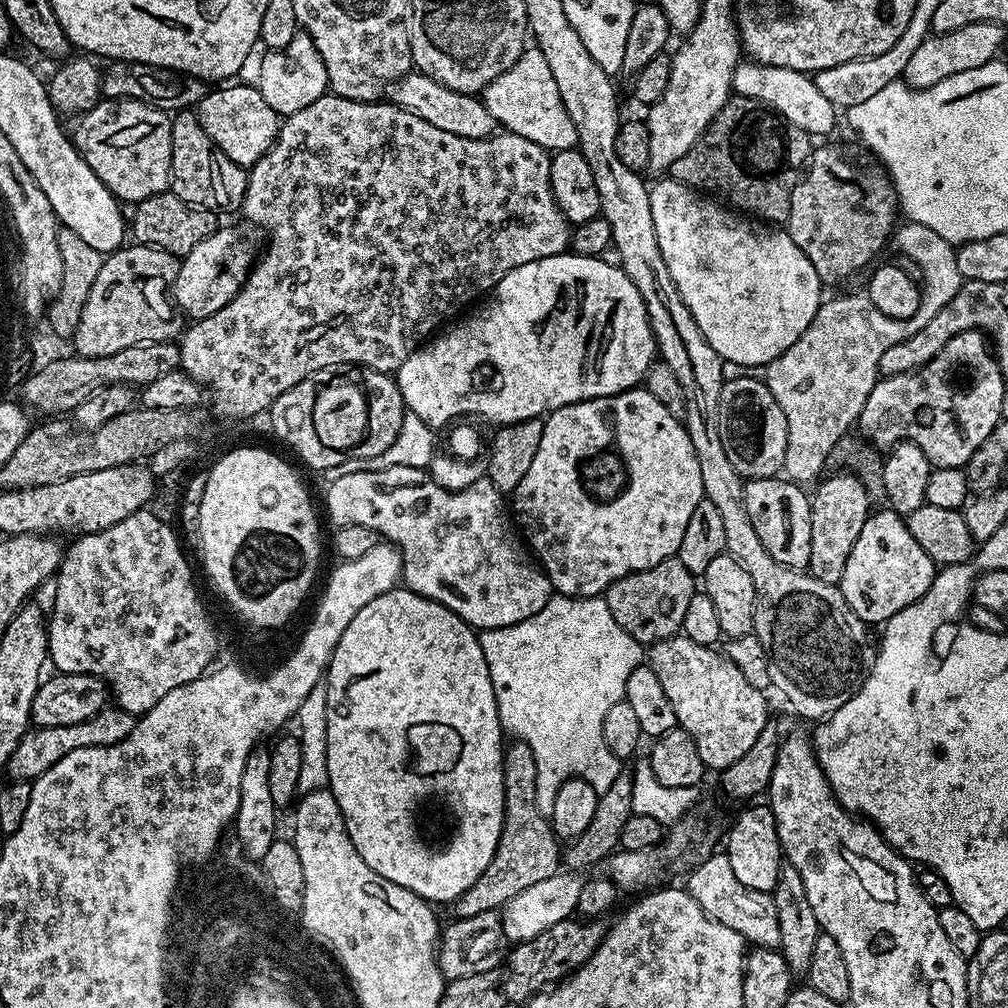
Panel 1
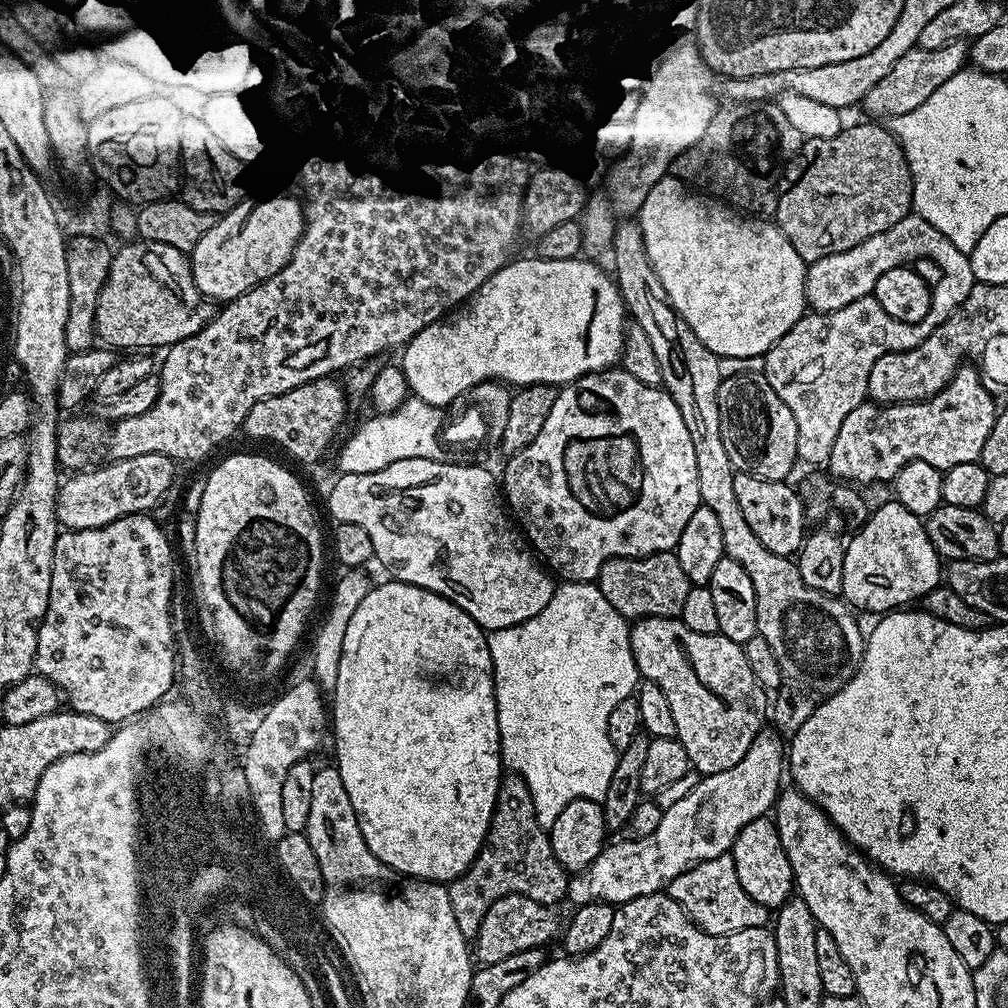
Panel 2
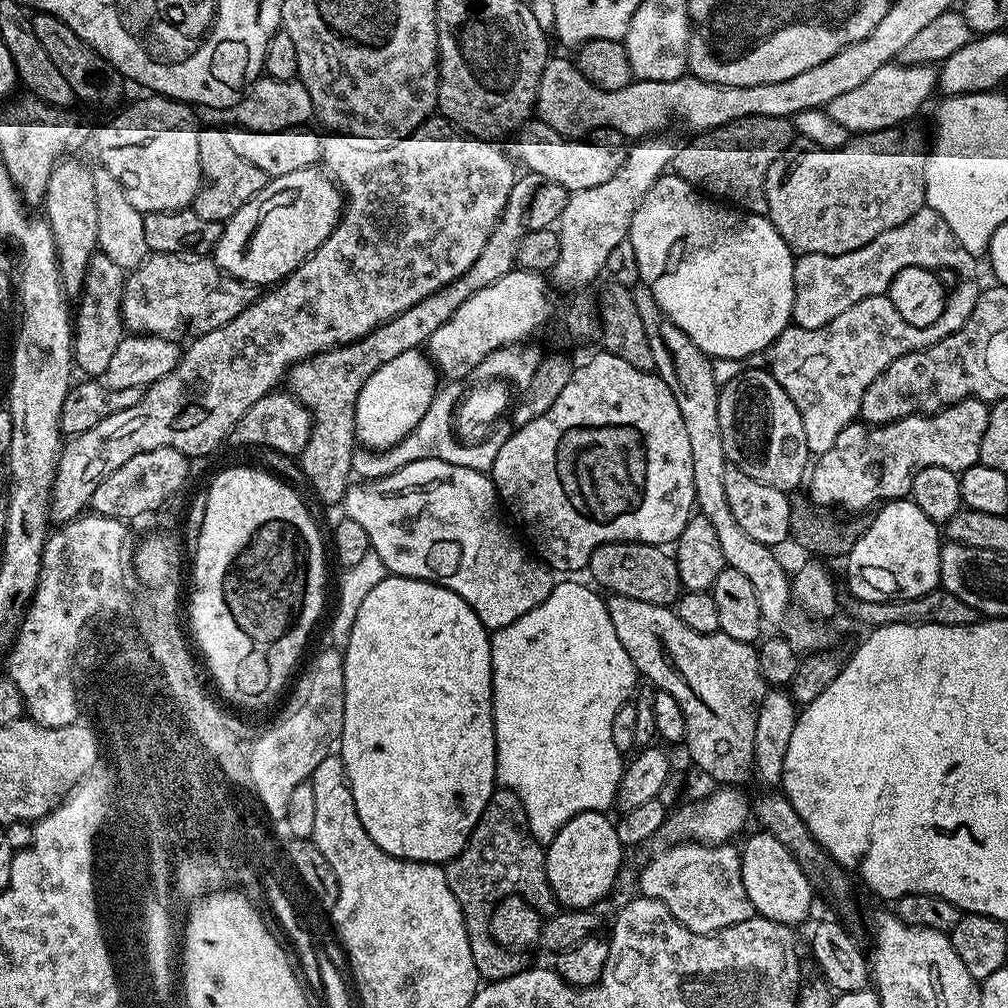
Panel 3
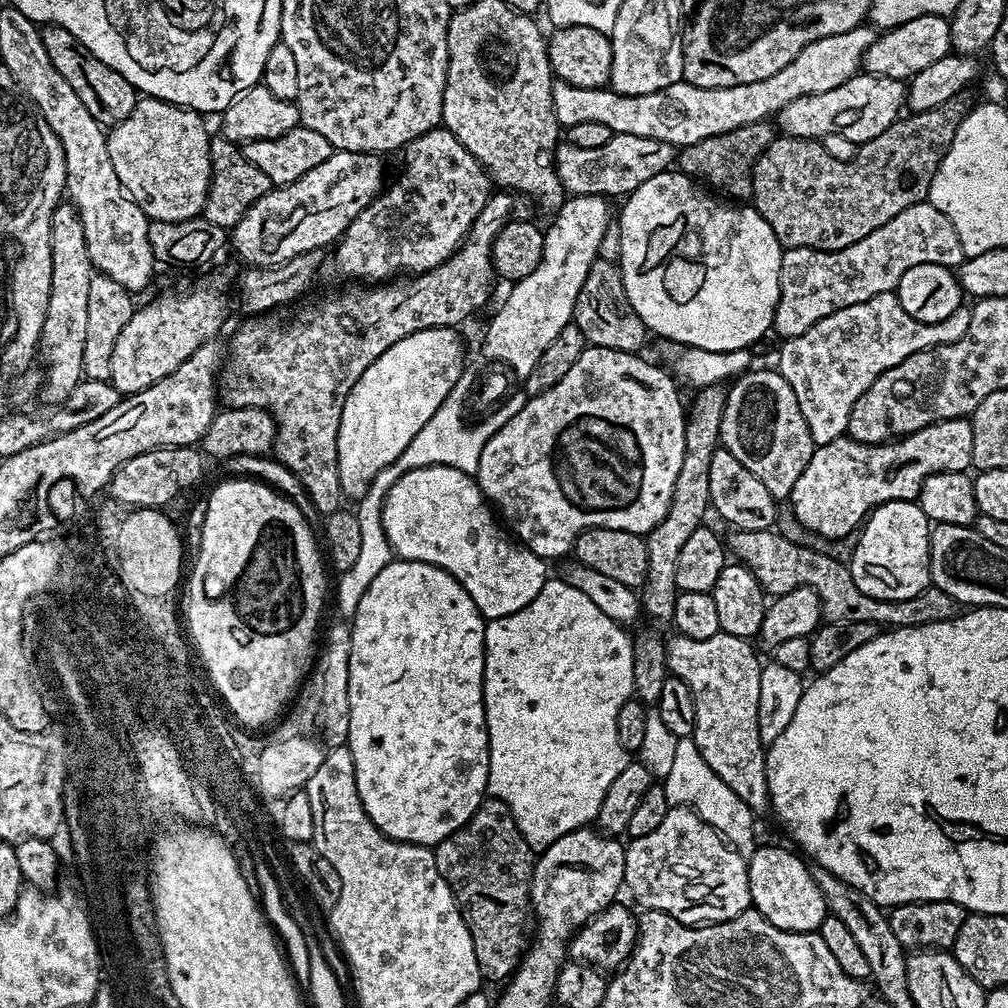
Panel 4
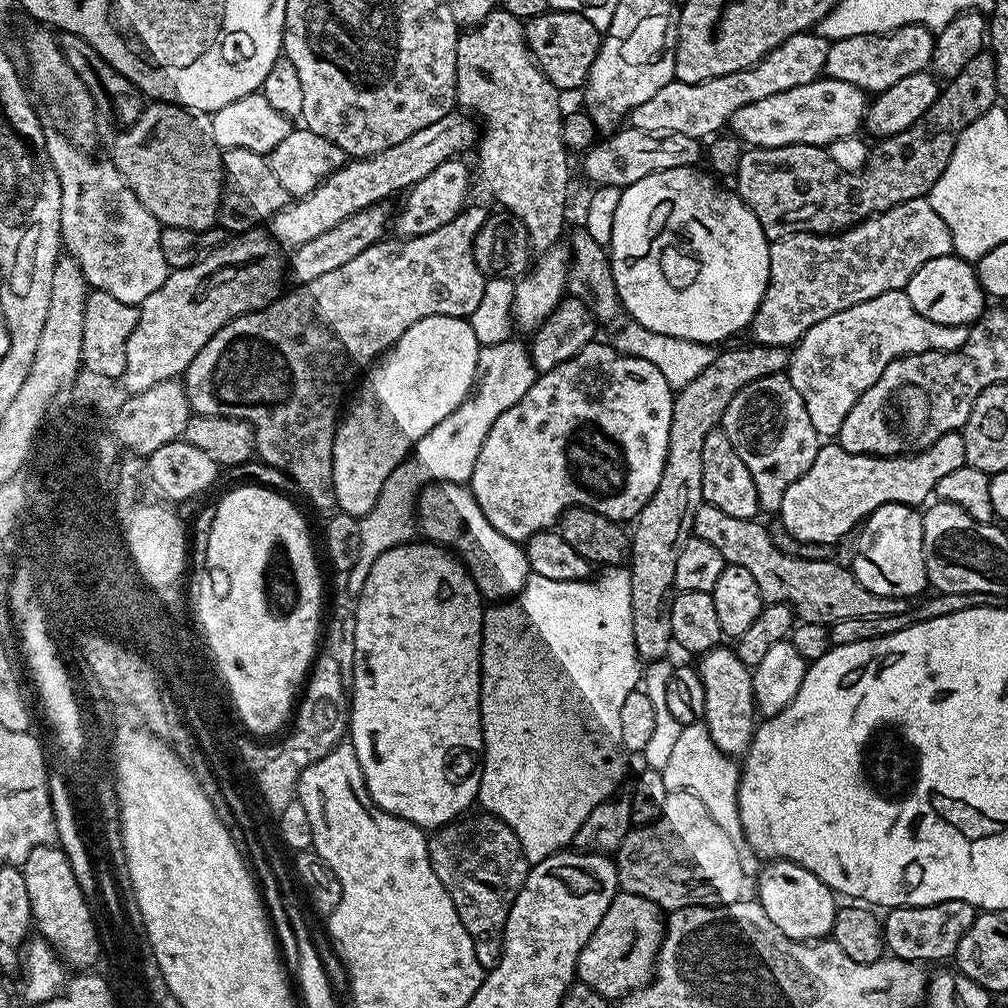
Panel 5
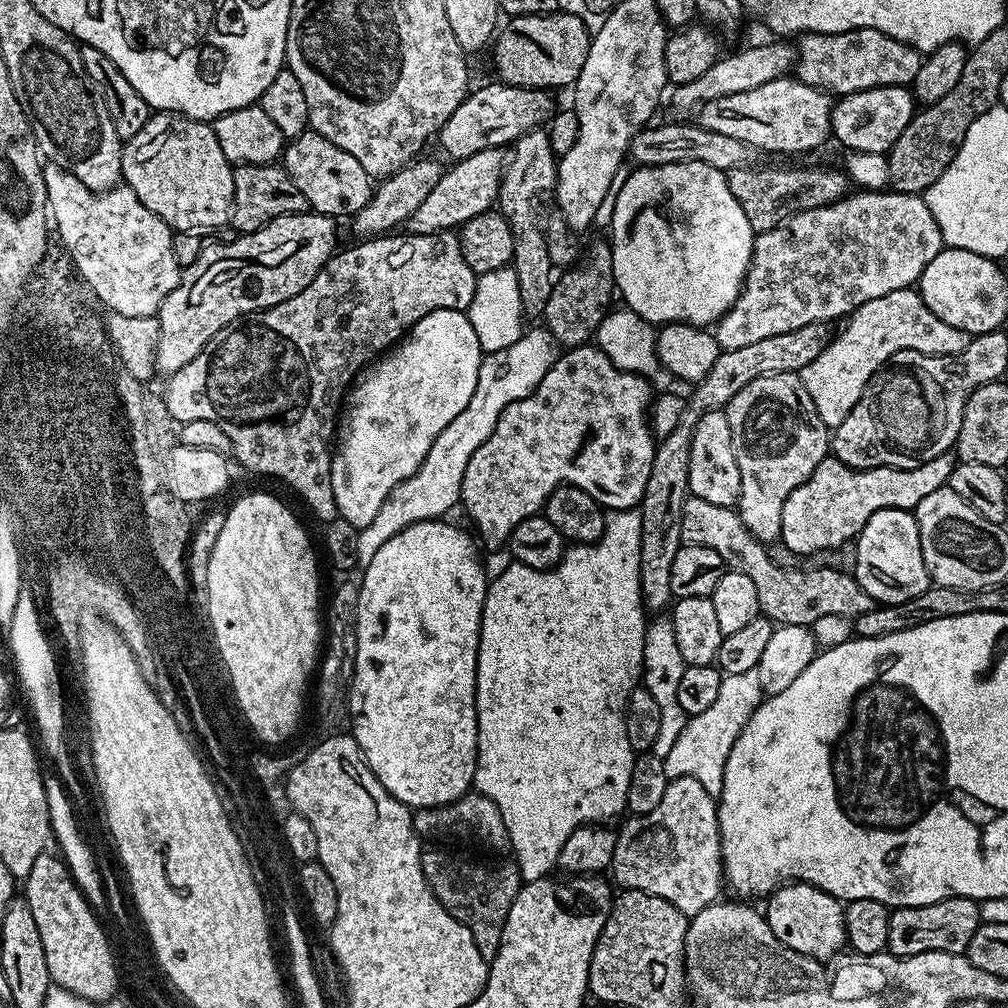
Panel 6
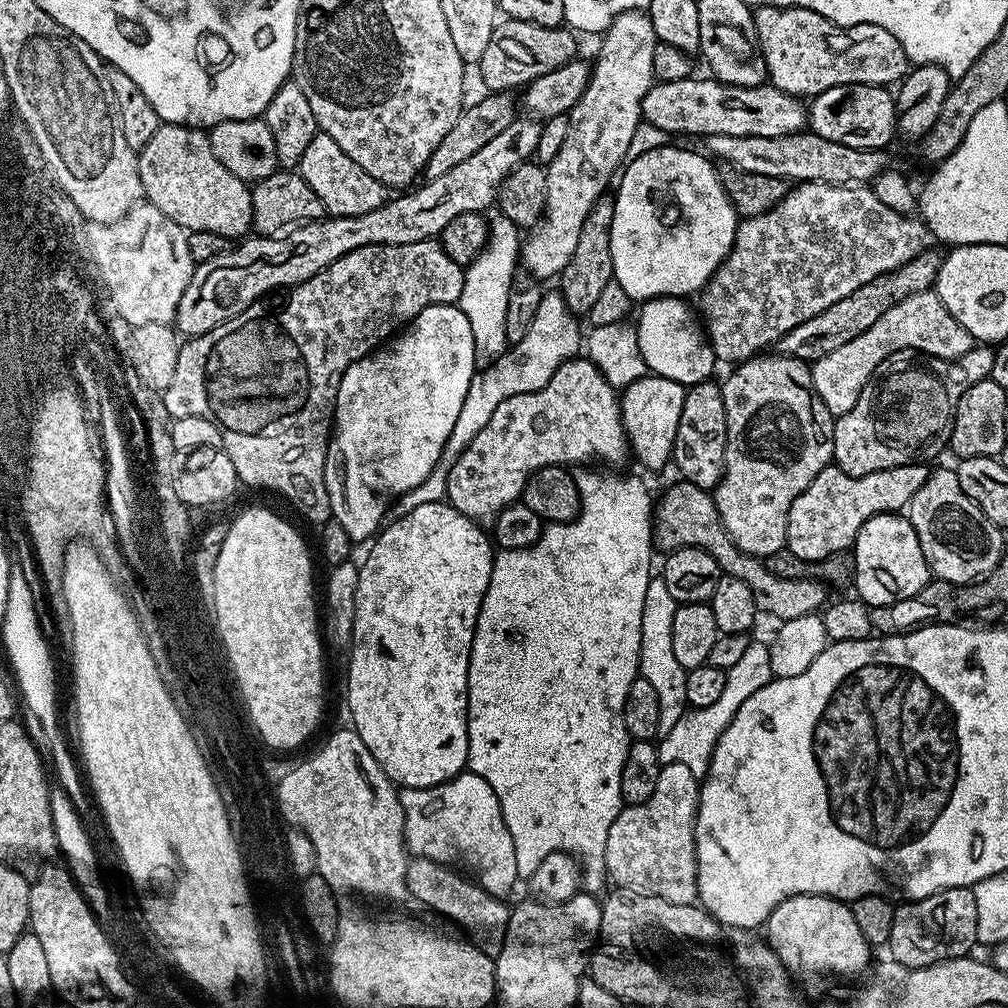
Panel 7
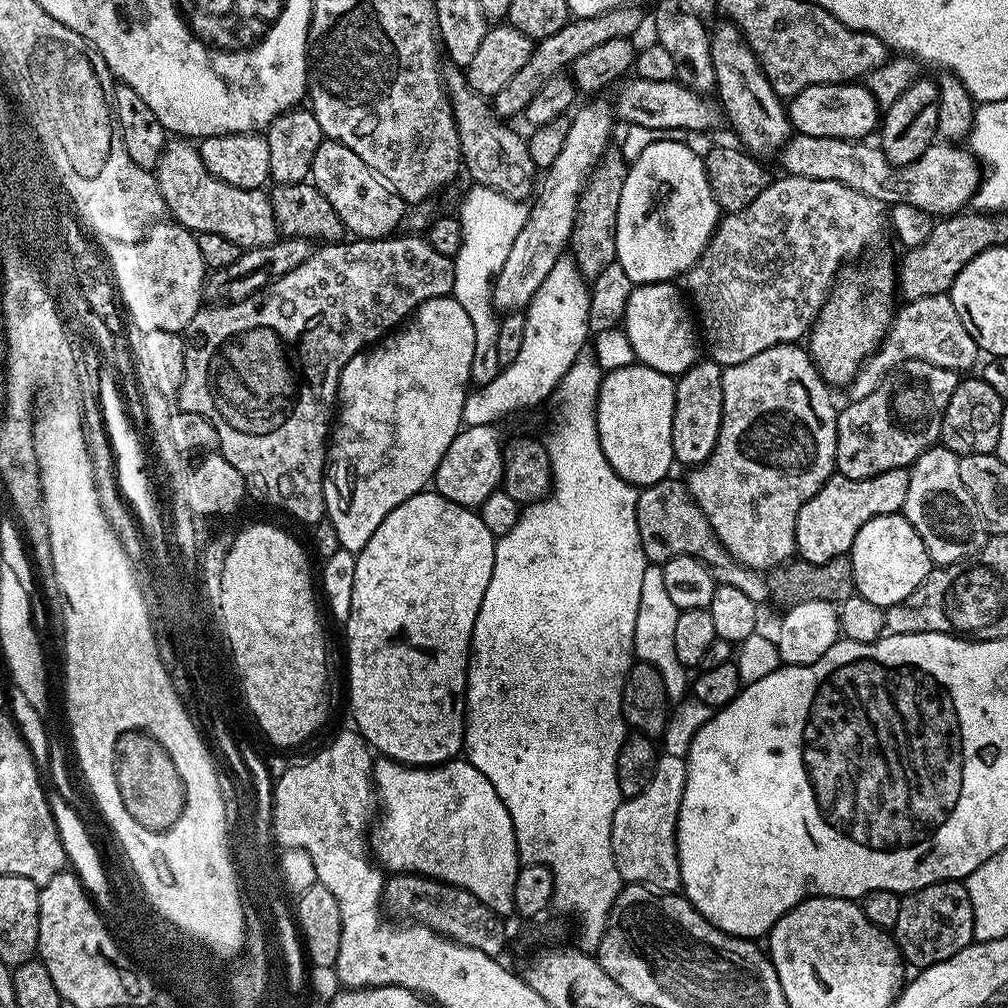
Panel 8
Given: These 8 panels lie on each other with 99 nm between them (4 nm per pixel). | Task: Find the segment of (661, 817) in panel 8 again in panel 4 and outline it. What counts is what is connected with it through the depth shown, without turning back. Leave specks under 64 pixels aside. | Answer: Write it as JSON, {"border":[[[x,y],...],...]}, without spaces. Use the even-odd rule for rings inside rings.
{"border":[[[669,807],[666,818],[662,818],[662,823],[651,834],[642,834],[641,836],[629,839],[624,850],[624,888],[632,891],[632,896],[641,905],[644,910],[654,912],[665,912],[674,919],[681,920],[684,924],[699,926],[705,922],[709,924],[720,924],[724,920],[733,920],[738,914],[749,911],[752,903],[752,895],[748,889],[748,865],[746,861],[729,847],[723,835],[713,829],[707,822],[703,821],[695,809],[690,807]]]}

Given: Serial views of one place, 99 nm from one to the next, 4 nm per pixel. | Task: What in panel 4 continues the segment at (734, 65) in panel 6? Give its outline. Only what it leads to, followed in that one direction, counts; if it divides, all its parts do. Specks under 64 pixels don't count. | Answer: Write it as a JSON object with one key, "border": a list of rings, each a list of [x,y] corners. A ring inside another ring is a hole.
{"border":[[[868,26],[846,34],[818,38],[818,42],[810,42],[810,46],[803,48],[794,62],[782,66],[778,74],[742,86],[703,88],[681,82],[654,90],[654,94],[627,96],[613,92],[608,86],[583,88],[556,80],[552,85],[552,105],[556,121],[565,129],[574,126],[574,122],[602,122],[610,126],[614,134],[621,132],[638,138],[658,138],[673,146],[693,144],[702,142],[702,138],[714,138],[714,134],[726,134],[726,130],[738,130],[738,126],[767,121],[794,102],[794,98],[823,94],[825,90],[834,90],[834,86],[842,86],[842,82],[861,71],[864,52],[876,38],[877,33]]]}

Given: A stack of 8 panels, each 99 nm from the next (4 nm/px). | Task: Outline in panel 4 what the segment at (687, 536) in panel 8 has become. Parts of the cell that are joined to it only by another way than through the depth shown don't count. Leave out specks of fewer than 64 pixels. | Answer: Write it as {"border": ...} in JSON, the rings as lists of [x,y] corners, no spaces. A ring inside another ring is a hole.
{"border":[[[746,530],[729,531],[726,544],[737,561],[749,568],[769,597],[790,594],[795,588],[812,588],[818,594],[824,611],[823,619],[829,624],[874,624],[885,629],[914,628],[953,620],[958,616],[958,605],[946,590],[930,586],[921,596],[912,600],[879,600],[858,590],[852,569],[847,563],[834,561],[825,554],[815,553],[803,546],[796,546],[780,536],[776,530],[766,532]]]}

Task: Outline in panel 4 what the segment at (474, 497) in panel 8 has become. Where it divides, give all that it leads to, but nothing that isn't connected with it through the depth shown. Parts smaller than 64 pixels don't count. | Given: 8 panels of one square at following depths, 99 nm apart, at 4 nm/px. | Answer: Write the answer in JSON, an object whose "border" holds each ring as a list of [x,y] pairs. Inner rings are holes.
{"border":[[[585,347],[578,362],[570,366],[570,371],[564,377],[554,382],[550,390],[539,392],[537,396],[528,396],[525,404],[521,408],[517,407],[505,424],[488,439],[486,446],[482,446],[482,458],[478,462],[478,470],[474,474],[474,479],[484,491],[485,500],[510,529],[511,535],[525,548],[541,556],[545,562],[553,562],[552,560],[556,559],[559,561],[567,557],[575,549],[576,539],[586,530],[609,528],[610,530],[647,534],[656,529],[657,524],[662,522],[662,518],[666,518],[670,510],[674,498],[674,486],[678,482],[678,472],[682,470],[682,458],[686,450],[686,428],[684,426],[686,404],[680,401],[680,392],[676,389],[675,382],[658,365],[651,364],[642,357],[643,355],[635,352]]]}

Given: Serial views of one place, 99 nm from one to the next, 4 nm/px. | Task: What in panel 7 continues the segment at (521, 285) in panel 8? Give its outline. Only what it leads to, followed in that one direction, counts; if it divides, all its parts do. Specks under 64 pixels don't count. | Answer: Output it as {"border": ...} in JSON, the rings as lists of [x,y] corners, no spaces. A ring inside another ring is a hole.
{"border":[[[647,11],[618,14],[607,32],[603,33],[602,40],[604,45],[592,64],[592,80],[586,86],[582,98],[578,98],[572,111],[567,113],[566,142],[562,142],[562,150],[558,150],[556,157],[546,165],[544,214],[525,235],[528,237],[525,240],[523,237],[518,248],[518,260],[523,271],[525,268],[526,271],[533,272],[533,277],[538,280],[555,279],[563,272],[566,262],[570,262],[574,249],[578,247],[578,237],[582,235],[582,222],[586,222],[590,210],[609,191],[608,183],[611,180],[613,183],[614,177],[629,159],[633,151],[632,143],[636,140],[636,131],[642,128],[642,98],[646,98],[654,83],[654,50],[658,43]]]}

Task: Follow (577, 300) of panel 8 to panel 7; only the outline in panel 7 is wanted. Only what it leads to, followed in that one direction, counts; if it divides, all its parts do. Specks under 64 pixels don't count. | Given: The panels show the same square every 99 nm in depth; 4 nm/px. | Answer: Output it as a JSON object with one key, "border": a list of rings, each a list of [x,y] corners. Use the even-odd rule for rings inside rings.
{"border":[[[545,291],[541,295],[534,326],[530,326],[522,342],[511,345],[497,363],[483,369],[478,382],[473,383],[470,399],[462,402],[463,409],[458,413],[458,422],[454,422],[454,430],[450,430],[450,438],[442,450],[439,462],[426,478],[426,482],[402,494],[400,499],[393,503],[390,509],[393,517],[405,516],[417,506],[426,506],[426,502],[438,502],[447,497],[448,472],[452,464],[460,457],[465,446],[472,441],[473,432],[482,430],[482,426],[486,426],[488,416],[494,414],[494,410],[498,410],[498,402],[506,402],[506,398],[514,398],[514,394],[526,394],[546,386],[546,382],[554,378],[554,370],[558,370],[558,366],[573,359],[581,351],[582,332],[580,334],[580,324],[576,320],[579,320],[577,313],[568,309],[559,291]]]}

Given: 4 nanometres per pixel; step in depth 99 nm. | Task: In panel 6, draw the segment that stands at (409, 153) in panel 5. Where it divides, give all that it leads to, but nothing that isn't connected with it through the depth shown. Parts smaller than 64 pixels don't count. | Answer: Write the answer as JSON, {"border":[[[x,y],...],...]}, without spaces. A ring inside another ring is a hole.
{"border":[[[495,82],[485,88],[469,91],[464,101],[450,114],[438,133],[440,148],[449,156],[449,161],[465,160],[470,154],[482,150],[504,148],[516,141],[525,132],[547,125],[554,115],[551,91],[543,88],[515,88],[512,84]]]}

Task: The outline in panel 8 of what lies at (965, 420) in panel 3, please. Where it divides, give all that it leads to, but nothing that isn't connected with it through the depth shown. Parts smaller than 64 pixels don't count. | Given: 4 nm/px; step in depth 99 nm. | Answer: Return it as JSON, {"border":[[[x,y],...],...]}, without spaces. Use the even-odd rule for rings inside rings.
{"border":[[[908,468],[886,470],[861,480],[834,474],[824,483],[822,490],[798,510],[796,556],[806,562],[830,562],[839,556],[848,556],[854,538],[858,538],[858,530],[862,530],[866,522],[879,516],[891,516],[903,509],[909,486]]]}

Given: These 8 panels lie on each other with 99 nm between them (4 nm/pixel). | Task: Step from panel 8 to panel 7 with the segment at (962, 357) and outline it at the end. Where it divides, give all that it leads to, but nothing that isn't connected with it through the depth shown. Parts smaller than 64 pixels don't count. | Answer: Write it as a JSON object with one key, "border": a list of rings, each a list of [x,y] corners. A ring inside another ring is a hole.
{"border":[[[935,291],[914,294],[886,310],[870,330],[858,334],[854,342],[846,342],[846,346],[838,346],[834,354],[826,354],[826,358],[811,361],[812,381],[818,398],[822,398],[822,406],[830,410],[833,418],[846,414],[858,402],[858,394],[867,386],[868,379],[876,375],[877,368],[890,358],[890,354],[911,350],[924,352],[927,356],[936,356],[939,360],[957,360],[974,346],[971,334],[964,329],[942,306]]]}

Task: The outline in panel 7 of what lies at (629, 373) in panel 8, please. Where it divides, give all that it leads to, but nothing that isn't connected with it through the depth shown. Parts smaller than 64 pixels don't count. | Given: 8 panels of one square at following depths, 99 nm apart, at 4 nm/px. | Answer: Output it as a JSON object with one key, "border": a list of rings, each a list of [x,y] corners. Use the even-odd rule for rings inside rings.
{"border":[[[647,374],[624,388],[619,393],[620,398],[620,422],[624,426],[624,435],[628,441],[631,455],[644,468],[660,468],[672,459],[672,447],[674,446],[674,434],[678,434],[678,418],[682,418],[682,402],[686,388],[670,378]]]}

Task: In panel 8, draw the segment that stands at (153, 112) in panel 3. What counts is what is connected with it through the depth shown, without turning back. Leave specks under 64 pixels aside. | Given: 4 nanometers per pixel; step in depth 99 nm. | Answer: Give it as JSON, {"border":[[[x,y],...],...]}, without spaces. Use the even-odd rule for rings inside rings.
{"border":[[[172,138],[167,141],[164,153],[160,156],[160,161],[156,163],[154,169],[156,177],[156,185],[164,199],[165,209],[170,213],[171,219],[175,223],[181,224],[184,228],[188,229],[193,234],[205,232],[206,234],[222,234],[222,238],[230,238],[230,242],[234,242],[242,250],[249,248],[261,248],[267,244],[275,244],[278,239],[278,229],[274,222],[274,210],[272,209],[272,200],[269,193],[264,188],[239,188],[238,186],[230,186],[226,182],[222,182],[218,178],[214,178],[214,174],[210,174],[210,170],[206,170],[206,166],[200,157],[200,149],[191,139],[188,138]]]}

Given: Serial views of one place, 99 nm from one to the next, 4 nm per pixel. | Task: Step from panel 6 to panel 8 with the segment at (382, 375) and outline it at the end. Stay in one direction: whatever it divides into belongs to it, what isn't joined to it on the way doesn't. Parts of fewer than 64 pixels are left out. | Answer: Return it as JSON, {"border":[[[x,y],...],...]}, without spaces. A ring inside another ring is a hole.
{"border":[[[449,294],[422,302],[407,323],[346,362],[340,372],[338,407],[324,466],[324,510],[326,519],[338,530],[341,548],[360,552],[394,506],[433,483],[442,454],[446,454],[464,424],[464,401],[470,392],[473,353],[473,323],[455,296]]]}

